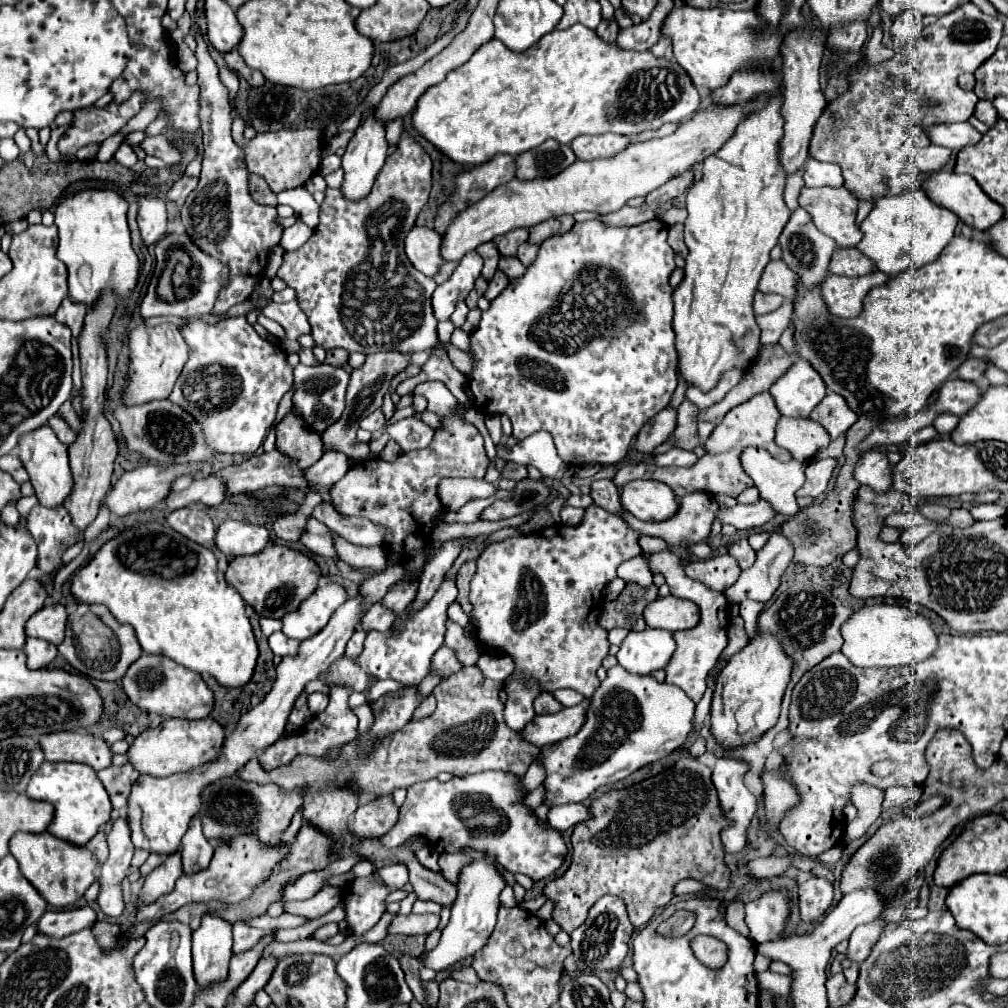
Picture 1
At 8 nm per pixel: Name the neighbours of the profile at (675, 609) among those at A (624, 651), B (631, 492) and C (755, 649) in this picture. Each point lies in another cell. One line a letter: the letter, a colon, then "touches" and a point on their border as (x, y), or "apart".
A: touches (660, 628)
B: apart
C: apart

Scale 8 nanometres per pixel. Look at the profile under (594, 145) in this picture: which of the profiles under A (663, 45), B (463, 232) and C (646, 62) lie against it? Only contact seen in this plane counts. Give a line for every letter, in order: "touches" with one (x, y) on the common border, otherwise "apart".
A: apart
B: touches (603, 157)
C: touches (600, 134)

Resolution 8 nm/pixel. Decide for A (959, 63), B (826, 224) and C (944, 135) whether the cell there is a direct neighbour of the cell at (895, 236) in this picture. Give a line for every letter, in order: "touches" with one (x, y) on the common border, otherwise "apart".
A: touches (895, 194)
B: touches (861, 236)
C: apart

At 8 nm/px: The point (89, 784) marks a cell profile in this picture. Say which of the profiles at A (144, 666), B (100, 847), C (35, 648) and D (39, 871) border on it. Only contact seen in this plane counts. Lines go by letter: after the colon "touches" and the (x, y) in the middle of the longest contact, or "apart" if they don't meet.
A: apart
B: touches (93, 836)
C: apart
D: touches (64, 839)

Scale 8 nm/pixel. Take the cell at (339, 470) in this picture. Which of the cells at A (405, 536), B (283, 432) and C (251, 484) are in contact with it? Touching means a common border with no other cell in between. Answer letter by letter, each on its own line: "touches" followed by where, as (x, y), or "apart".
A: touches (339, 480)
B: touches (314, 462)
C: touches (306, 479)

